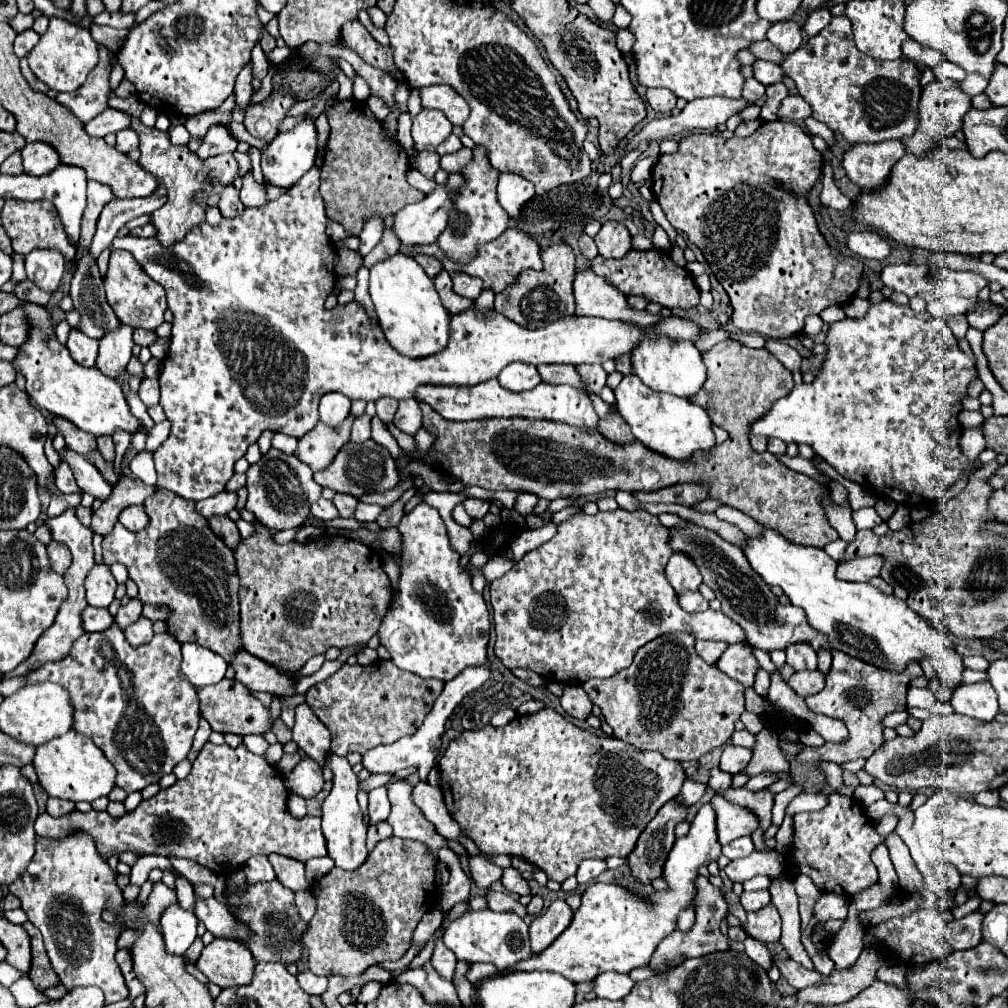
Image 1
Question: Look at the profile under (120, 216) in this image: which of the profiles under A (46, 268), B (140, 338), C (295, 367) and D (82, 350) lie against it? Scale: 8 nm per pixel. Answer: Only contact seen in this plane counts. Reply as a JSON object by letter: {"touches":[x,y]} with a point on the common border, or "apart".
{"A":"apart","B":"apart","C":{"touches":[111,242]},"D":"apart"}

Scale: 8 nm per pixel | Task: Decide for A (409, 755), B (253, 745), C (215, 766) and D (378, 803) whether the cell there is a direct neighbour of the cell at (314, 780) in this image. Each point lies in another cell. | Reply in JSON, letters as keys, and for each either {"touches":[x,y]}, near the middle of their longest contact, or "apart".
{"A":"apart","B":"apart","C":{"touches":[285,785]},"D":"apart"}

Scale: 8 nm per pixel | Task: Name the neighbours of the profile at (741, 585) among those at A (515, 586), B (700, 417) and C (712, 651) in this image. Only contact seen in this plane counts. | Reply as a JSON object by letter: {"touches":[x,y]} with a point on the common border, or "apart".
{"A":{"touches":[734,622]},"B":"apart","C":"apart"}

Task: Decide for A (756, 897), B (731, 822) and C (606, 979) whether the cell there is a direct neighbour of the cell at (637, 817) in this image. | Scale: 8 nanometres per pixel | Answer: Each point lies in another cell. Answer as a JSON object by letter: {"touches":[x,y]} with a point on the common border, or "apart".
{"A":"apart","B":"apart","C":"apart"}

